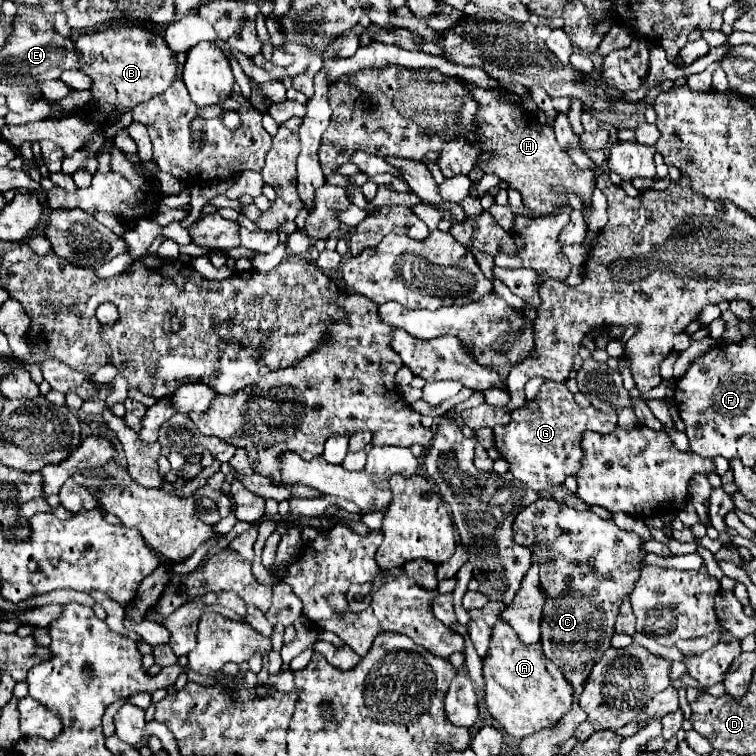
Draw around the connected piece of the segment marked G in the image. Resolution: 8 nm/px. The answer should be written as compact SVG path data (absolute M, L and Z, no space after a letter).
M546 380L534 400L528 400L522 408L512 412L512 420L506 426L494 428L494 446L510 464L514 478L540 492L548 486L564 484L568 476L580 470L580 440L586 430L608 434L614 432L616 426L616 412L604 414L592 406L580 408L564 382Z

